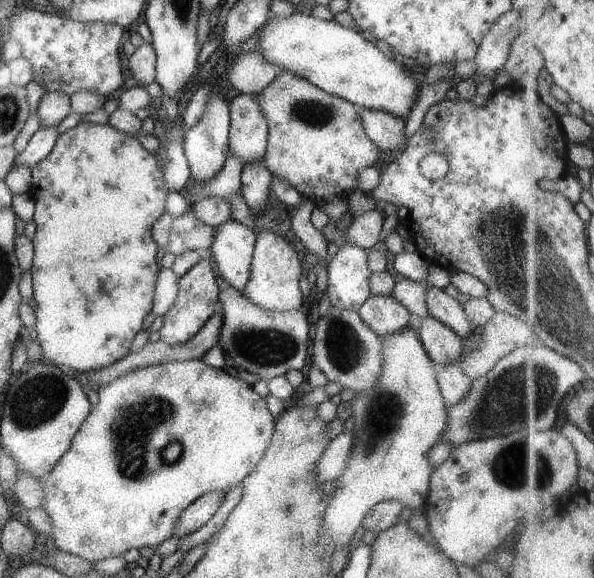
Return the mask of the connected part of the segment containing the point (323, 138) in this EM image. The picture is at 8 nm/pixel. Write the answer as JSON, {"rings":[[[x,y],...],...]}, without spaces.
{"rings":[[[284,70],[255,99],[268,125],[262,161],[274,180],[288,182],[301,197],[309,198],[316,204],[335,196],[346,198],[357,188],[356,177],[364,168],[381,164],[383,154],[367,137],[359,119],[358,106],[351,102],[324,92],[306,79]]]}

